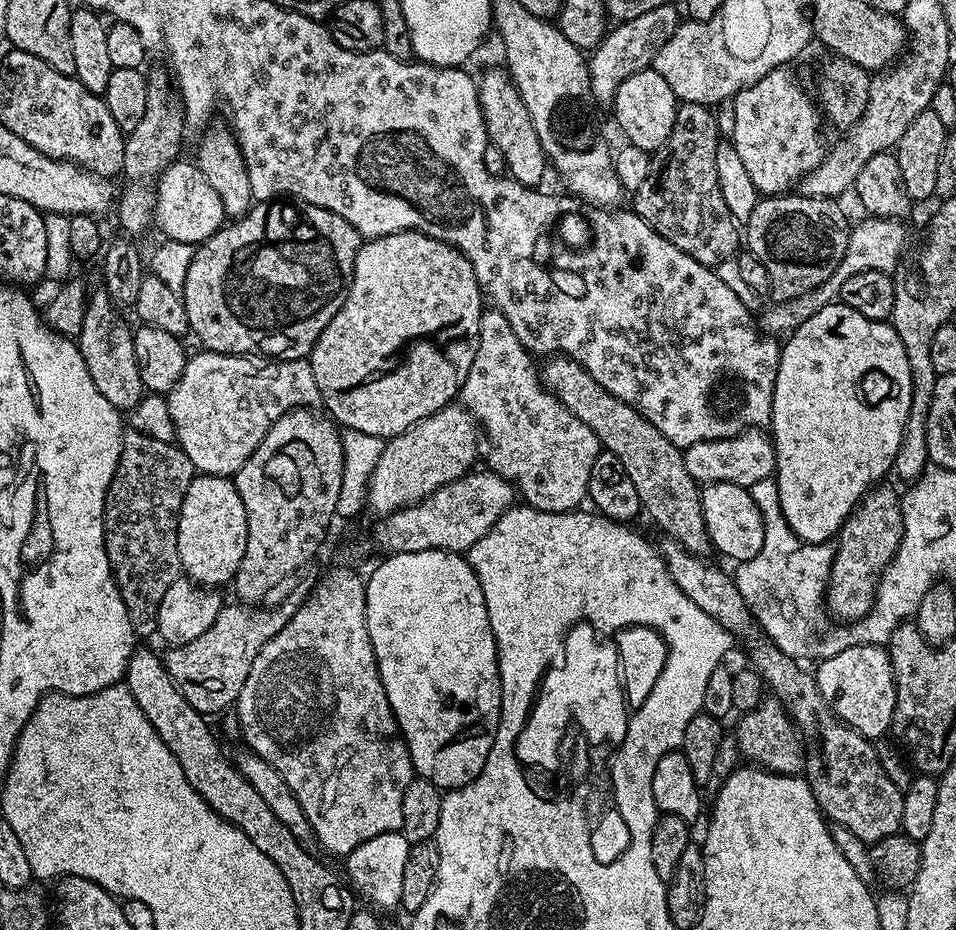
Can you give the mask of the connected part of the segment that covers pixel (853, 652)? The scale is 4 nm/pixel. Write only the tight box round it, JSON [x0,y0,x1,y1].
[815,644,896,741]

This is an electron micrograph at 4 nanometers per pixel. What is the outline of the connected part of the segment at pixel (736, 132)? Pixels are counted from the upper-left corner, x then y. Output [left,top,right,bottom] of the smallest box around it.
[730,67,826,196]

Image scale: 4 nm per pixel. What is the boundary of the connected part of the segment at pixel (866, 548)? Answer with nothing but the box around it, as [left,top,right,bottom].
[826,482,902,621]

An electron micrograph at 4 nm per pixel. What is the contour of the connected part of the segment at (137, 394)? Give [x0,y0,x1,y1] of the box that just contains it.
[78,290,146,410]

